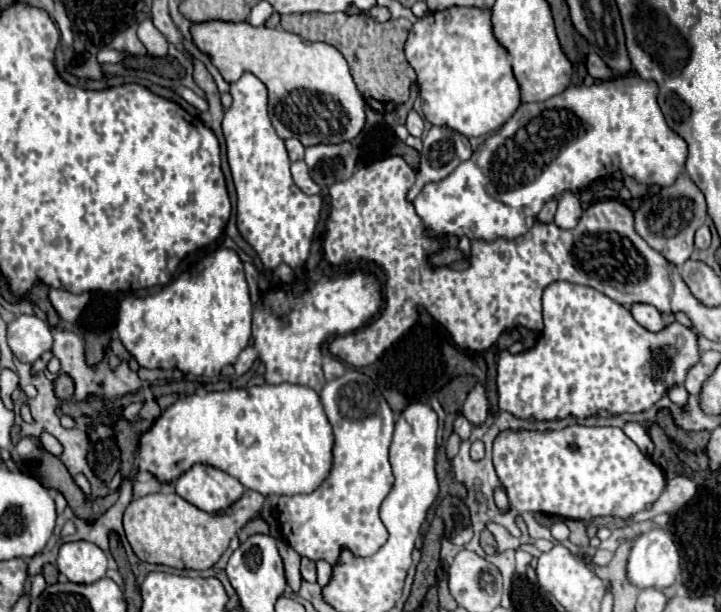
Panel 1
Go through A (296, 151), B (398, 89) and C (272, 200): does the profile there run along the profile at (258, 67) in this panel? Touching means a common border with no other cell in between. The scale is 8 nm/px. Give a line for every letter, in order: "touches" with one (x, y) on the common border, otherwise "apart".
A: touches (296, 138)
B: touches (338, 50)
C: touches (268, 100)

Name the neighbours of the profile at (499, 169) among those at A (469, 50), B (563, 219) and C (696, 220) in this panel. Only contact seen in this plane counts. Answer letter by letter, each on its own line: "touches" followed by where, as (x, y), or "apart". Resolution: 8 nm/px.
A: touches (504, 123)
B: touches (567, 192)
C: touches (672, 183)

